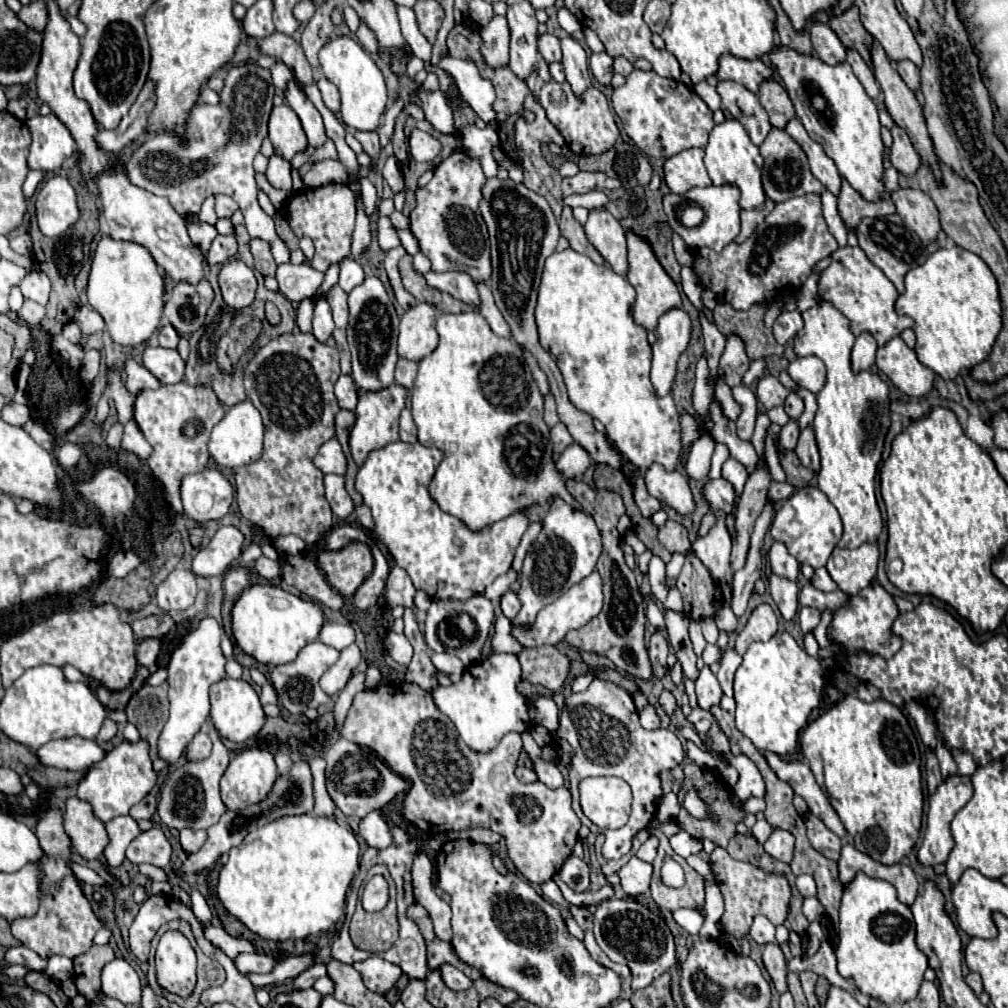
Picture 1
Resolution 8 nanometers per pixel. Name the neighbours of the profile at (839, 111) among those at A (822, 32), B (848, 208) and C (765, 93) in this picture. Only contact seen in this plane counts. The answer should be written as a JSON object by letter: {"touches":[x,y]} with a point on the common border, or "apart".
{"A":{"touches":[826,62]},"B":{"touches":[860,192]},"C":{"touches":[790,100]}}

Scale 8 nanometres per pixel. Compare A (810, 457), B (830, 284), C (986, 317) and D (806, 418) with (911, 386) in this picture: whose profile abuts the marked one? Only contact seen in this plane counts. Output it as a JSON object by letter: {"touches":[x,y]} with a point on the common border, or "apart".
{"A":"apart","B":{"touches":[888,340]},"C":{"touches":[923,363]},"D":"apart"}

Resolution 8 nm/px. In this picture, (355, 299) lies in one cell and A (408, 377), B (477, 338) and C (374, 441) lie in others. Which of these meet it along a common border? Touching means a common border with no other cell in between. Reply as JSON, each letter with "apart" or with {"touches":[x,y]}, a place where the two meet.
{"A":{"touches":[395,369]},"B":"apart","C":{"touches":[375,391]}}

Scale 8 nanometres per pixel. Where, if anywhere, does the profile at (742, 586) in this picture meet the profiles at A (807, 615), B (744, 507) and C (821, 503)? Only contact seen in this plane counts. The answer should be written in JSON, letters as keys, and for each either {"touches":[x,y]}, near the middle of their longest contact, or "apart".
{"A":"apart","B":{"touches":[750,538]},"C":{"touches":[771,521]}}

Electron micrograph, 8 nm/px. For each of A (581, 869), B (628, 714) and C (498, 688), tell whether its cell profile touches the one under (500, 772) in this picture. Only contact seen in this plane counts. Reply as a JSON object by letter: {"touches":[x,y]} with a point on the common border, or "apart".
{"A":{"touches":[564,862]},"B":{"touches":[577,816]},"C":{"touches":[459,733]}}

